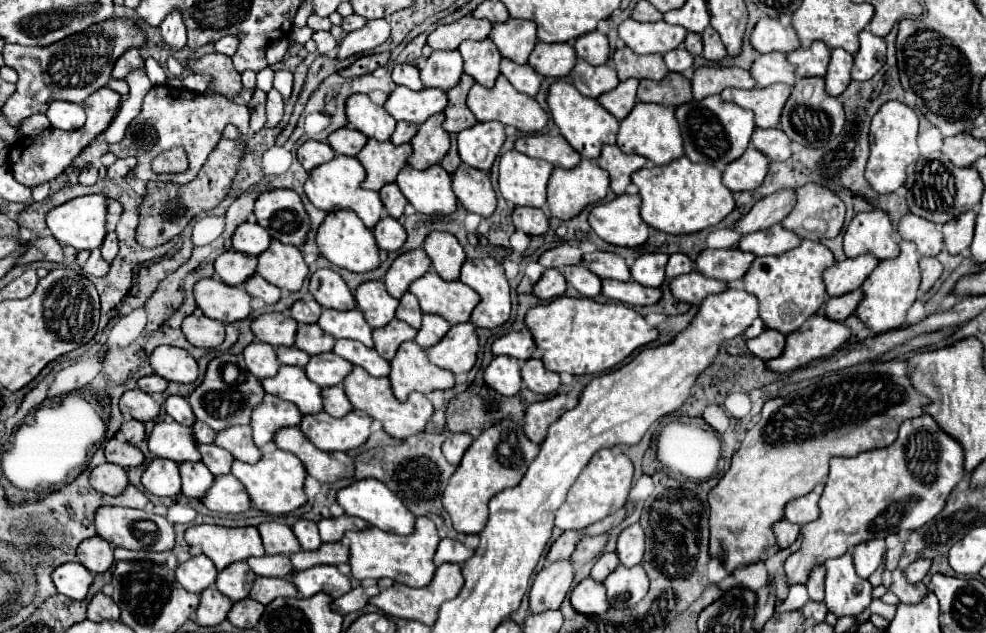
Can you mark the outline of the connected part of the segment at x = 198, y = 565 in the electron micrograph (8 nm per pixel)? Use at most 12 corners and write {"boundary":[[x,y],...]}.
{"boundary":[[193,557],[177,567],[177,581],[201,593],[217,579],[213,561]]}

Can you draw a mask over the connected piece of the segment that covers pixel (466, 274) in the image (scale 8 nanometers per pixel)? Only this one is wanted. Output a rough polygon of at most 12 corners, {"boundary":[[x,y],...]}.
{"boundary":[[465,261],[459,277],[481,303],[471,315],[477,327],[509,321],[511,297],[501,263]]}

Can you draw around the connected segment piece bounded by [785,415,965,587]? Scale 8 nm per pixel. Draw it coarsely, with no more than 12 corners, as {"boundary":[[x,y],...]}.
{"boundary":[[929,415],[833,457],[787,585],[863,541],[915,531],[965,477]]}

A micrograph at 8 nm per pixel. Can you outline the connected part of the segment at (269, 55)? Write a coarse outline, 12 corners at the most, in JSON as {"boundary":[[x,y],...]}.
{"boundary":[[284,37],[266,51],[269,66],[283,60],[289,46]]}

